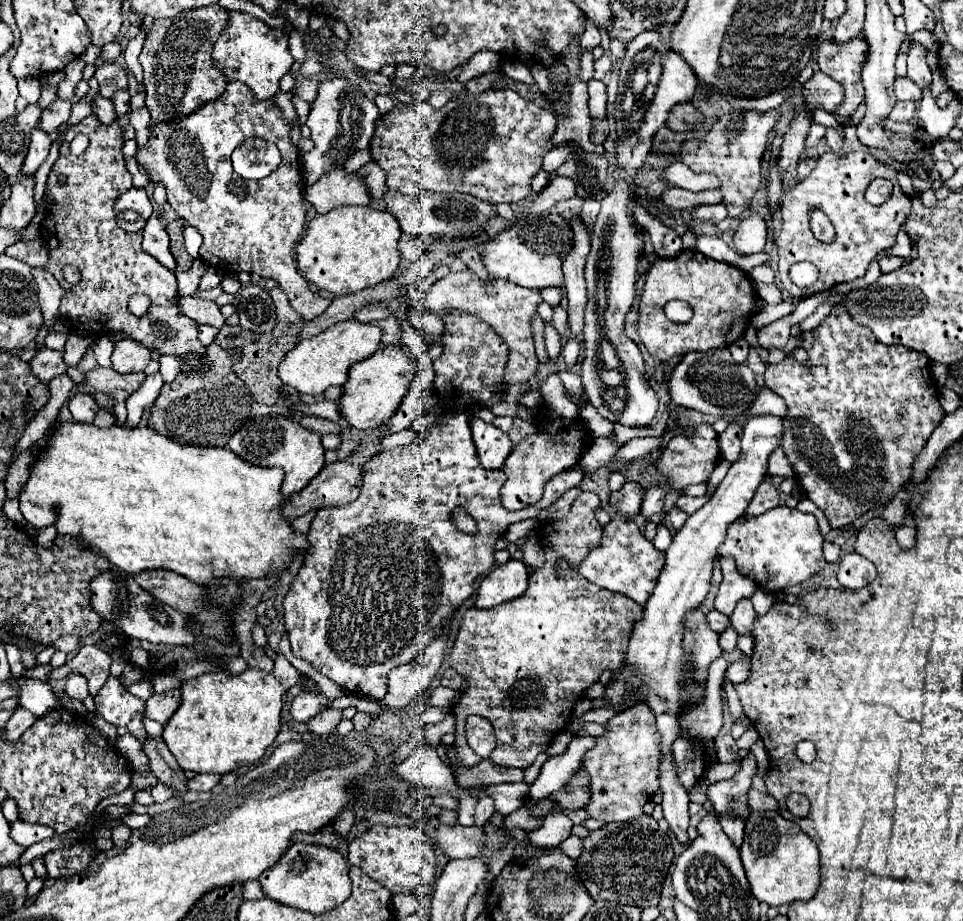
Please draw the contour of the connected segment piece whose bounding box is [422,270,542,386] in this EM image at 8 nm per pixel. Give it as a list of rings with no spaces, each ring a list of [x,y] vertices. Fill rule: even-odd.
[[[464,270],[460,274],[450,272],[446,278],[438,280],[428,294],[422,300],[422,306],[428,312],[434,312],[438,316],[458,308],[470,314],[476,314],[480,320],[488,322],[508,344],[510,358],[506,364],[506,376],[502,386],[512,384],[524,384],[530,382],[536,376],[538,370],[538,358],[534,352],[534,340],[530,330],[530,318],[536,314],[536,306],[542,302],[538,290],[516,286],[508,280],[482,280],[472,270]]]

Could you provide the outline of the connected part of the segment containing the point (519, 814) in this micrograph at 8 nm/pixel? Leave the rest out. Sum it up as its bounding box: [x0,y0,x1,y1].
[506,804,542,832]

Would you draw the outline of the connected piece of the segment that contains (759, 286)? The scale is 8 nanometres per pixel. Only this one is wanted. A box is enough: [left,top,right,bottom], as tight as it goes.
[754,280,782,304]

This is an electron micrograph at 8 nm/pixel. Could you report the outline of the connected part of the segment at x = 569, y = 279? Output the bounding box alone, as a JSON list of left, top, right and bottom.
[564,216,590,334]

